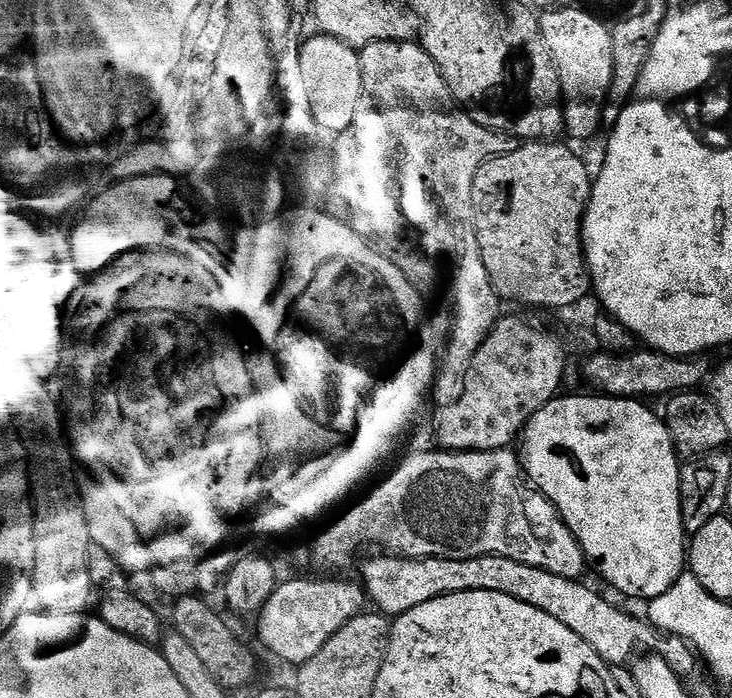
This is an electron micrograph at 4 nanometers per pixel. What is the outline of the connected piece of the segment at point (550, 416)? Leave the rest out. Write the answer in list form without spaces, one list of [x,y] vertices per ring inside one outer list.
[[[592,394],[596,396],[564,396],[551,400],[546,407],[538,410],[538,414],[528,423],[527,428],[522,433],[522,463],[525,473],[535,484],[536,489],[545,496],[549,502],[560,511],[560,516],[578,538],[578,542],[584,550],[584,555],[600,571],[600,576],[612,588],[617,588],[624,596],[633,596],[636,600],[650,602],[674,582],[678,582],[686,572],[686,529],[684,527],[684,514],[682,512],[682,502],[680,501],[680,481],[682,477],[681,457],[676,451],[674,442],[668,433],[668,425],[663,419],[660,420],[647,408],[647,403],[636,398],[621,398],[618,396],[606,396],[603,394]]]

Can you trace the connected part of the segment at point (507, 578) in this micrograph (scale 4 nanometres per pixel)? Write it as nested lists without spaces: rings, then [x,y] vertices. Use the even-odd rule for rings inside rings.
[[[382,556],[379,562],[372,562],[365,568],[362,587],[367,597],[380,607],[377,609],[389,618],[401,616],[416,606],[450,594],[474,590],[510,594],[510,598],[518,598],[518,602],[526,602],[526,606],[538,606],[538,610],[550,614],[550,618],[558,618],[562,626],[574,630],[574,634],[585,640],[610,666],[627,665],[639,648],[650,647],[658,637],[657,629],[647,619],[635,620],[630,613],[603,600],[584,582],[562,578],[562,574],[550,574],[550,570],[542,570],[538,566],[526,566],[526,562],[514,562],[514,558],[487,556],[481,560],[417,562]]]

